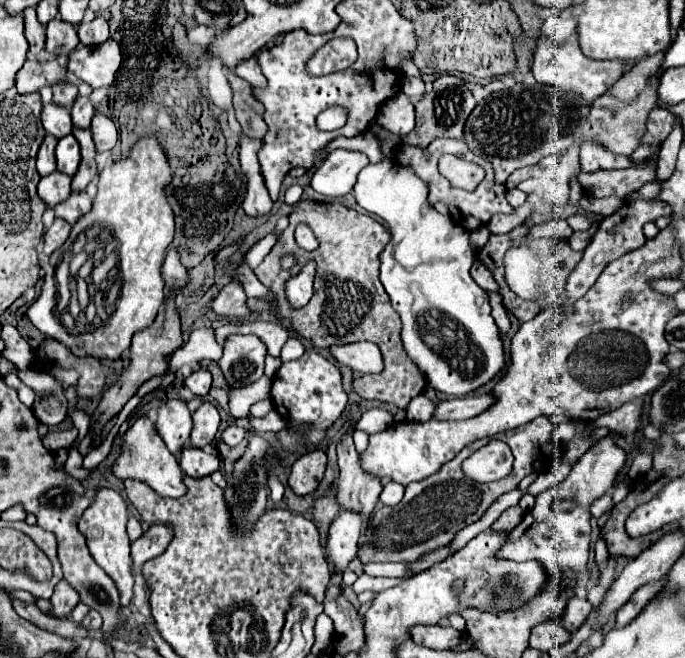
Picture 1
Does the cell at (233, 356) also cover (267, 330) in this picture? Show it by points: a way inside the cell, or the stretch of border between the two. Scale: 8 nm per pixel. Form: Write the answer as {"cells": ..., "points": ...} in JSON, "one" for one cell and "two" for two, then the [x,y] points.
{"cells":"two","points":[[221,346],[223,346],[226,337],[229,337],[230,335],[252,334],[260,337],[260,339],[262,339],[262,341],[266,344],[267,354]]}

